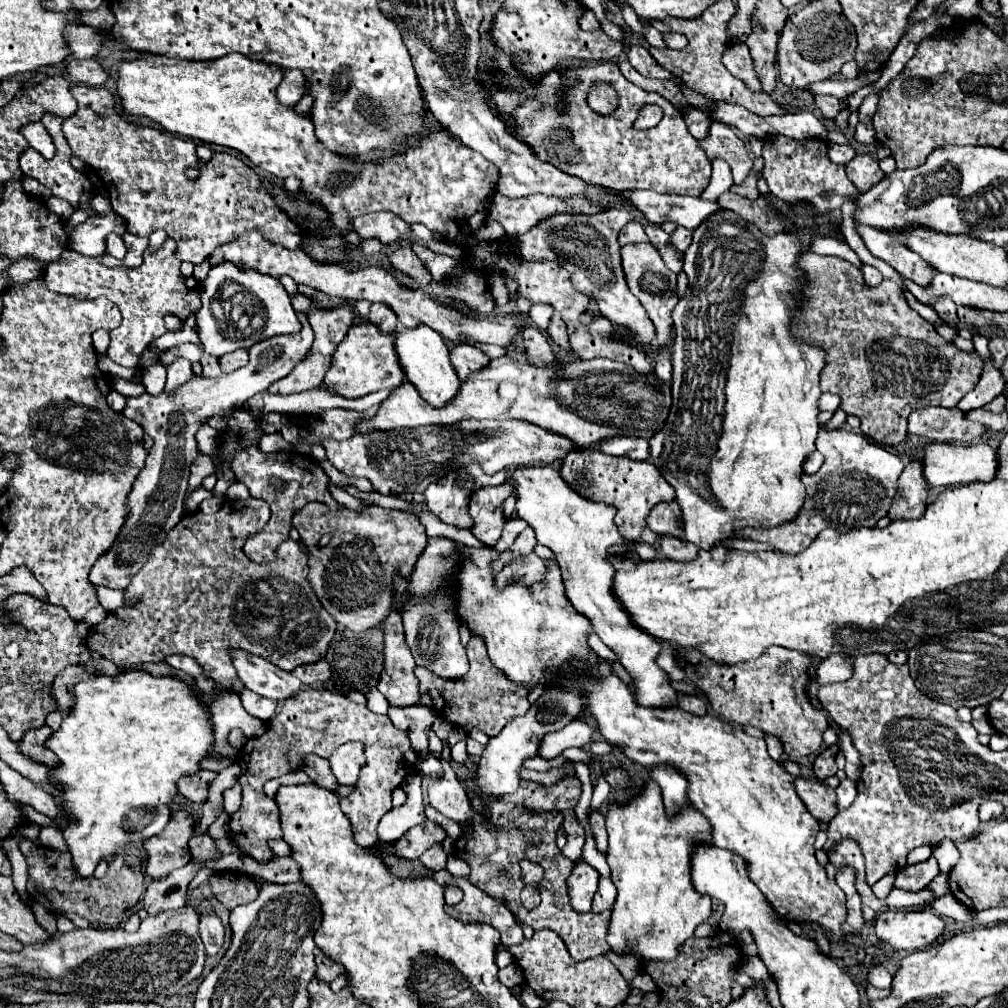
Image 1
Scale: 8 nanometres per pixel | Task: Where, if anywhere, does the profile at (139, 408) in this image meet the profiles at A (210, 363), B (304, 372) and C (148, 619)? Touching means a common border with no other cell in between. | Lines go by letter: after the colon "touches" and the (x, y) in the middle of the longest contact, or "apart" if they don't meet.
A: touches (210, 377)
B: touches (289, 372)
C: touches (150, 551)

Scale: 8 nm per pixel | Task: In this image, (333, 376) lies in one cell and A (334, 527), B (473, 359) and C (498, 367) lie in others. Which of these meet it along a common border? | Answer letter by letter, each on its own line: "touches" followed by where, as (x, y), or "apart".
A: apart
B: apart
C: touches (398, 385)

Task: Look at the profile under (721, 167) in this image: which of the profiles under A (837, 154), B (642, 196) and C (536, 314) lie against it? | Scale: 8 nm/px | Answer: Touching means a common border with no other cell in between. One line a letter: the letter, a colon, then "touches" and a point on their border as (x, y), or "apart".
A: apart
B: touches (708, 199)
C: apart

